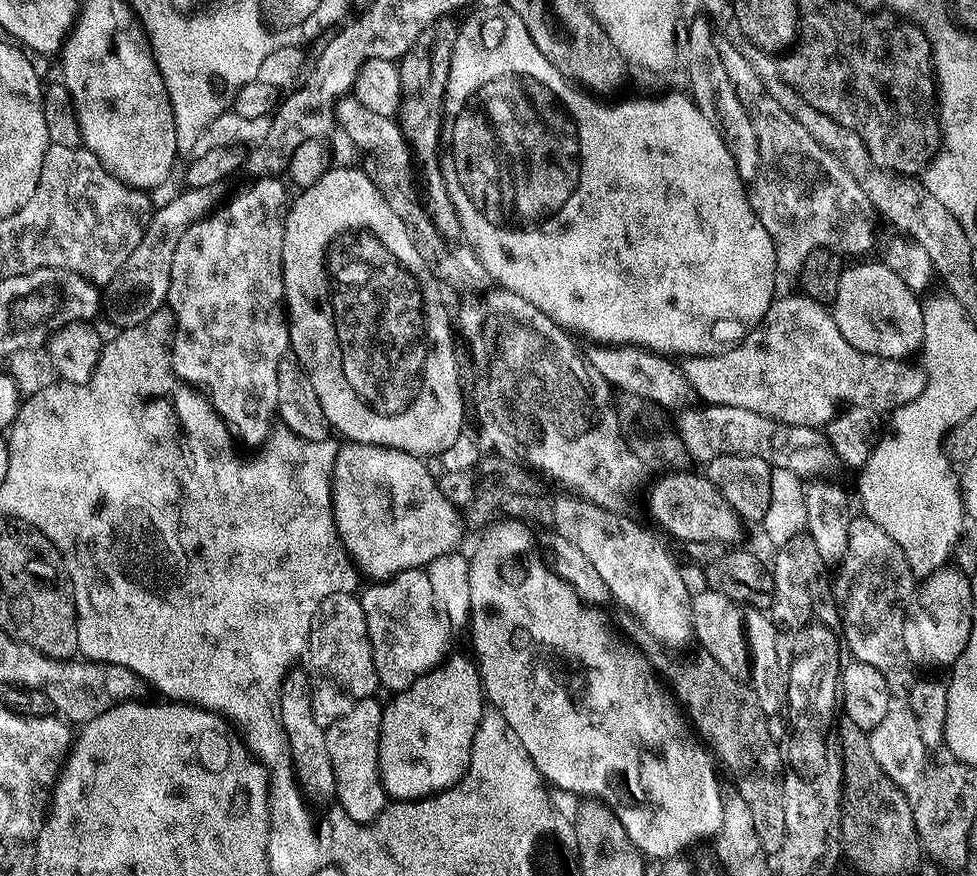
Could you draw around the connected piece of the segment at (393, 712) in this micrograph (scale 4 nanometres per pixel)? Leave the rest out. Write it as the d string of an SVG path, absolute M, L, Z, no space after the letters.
M393 695L391 699L387 701L387 704L383 705L380 712L380 779L384 781L385 793L393 801L403 802L406 800L418 800L425 796L430 796L433 793L439 792L441 789L445 789L450 784L450 778L448 778L448 767L452 764L452 744L448 741L448 724L444 721L445 713L439 708L434 706L426 706L424 704L416 704L416 700L397 700Z

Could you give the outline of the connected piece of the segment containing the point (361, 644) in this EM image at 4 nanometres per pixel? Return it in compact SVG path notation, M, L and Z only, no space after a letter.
M351 592L331 594L321 606L324 616L320 616L316 632L308 632L308 639L312 642L312 664L324 668L324 672L332 672L336 680L344 680L352 692L366 692L373 697L381 679L374 666L372 643L368 637L368 612L361 597Z

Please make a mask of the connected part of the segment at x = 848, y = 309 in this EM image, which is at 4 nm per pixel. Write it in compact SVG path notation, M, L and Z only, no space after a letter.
M879 262L879 264L860 264L857 268L848 268L849 267L847 267L838 278L838 285L840 284L840 292L844 295L844 300L838 301L836 308L834 307L834 319L836 325L838 326L840 333L846 338L846 342L850 342L850 346L854 346L857 352L865 352L871 356L879 356L881 358L893 356L896 360L902 359L903 356L907 354L908 344L910 347L914 348L914 350L919 349L923 340L922 304L920 300L916 301L915 296L912 294L911 290L908 289L907 284L909 285L909 283L897 271L892 271L891 268L882 262Z

